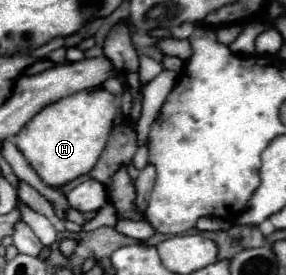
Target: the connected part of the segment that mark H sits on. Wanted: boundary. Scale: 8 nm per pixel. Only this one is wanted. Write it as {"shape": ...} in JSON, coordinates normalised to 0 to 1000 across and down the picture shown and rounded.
{"shape":[[[364,320],[287,327],[154,385],[63,487],[56,531],[161,676],[203,684],[329,611],[406,429],[406,364]]]}

